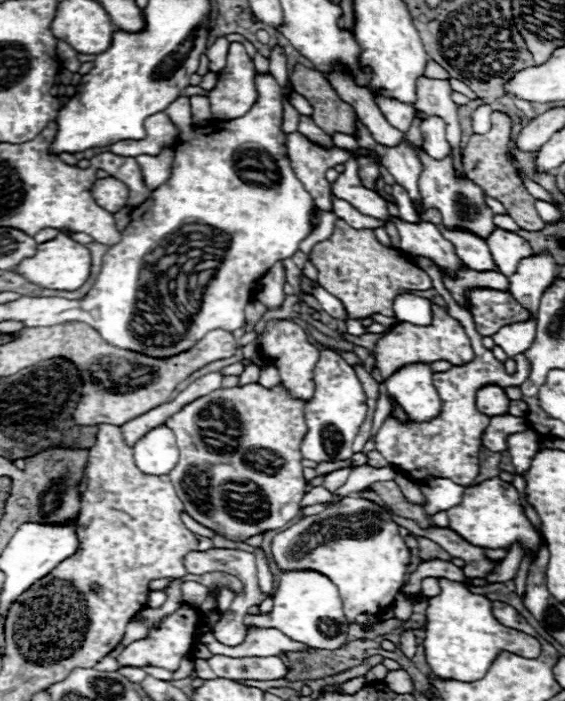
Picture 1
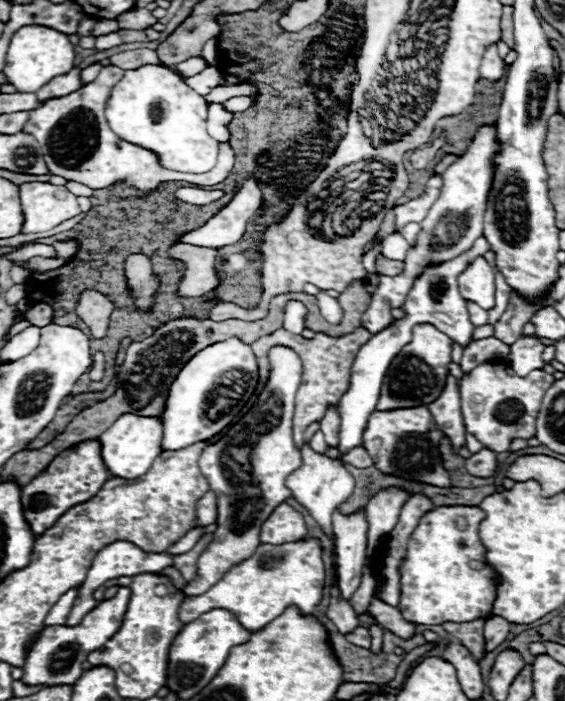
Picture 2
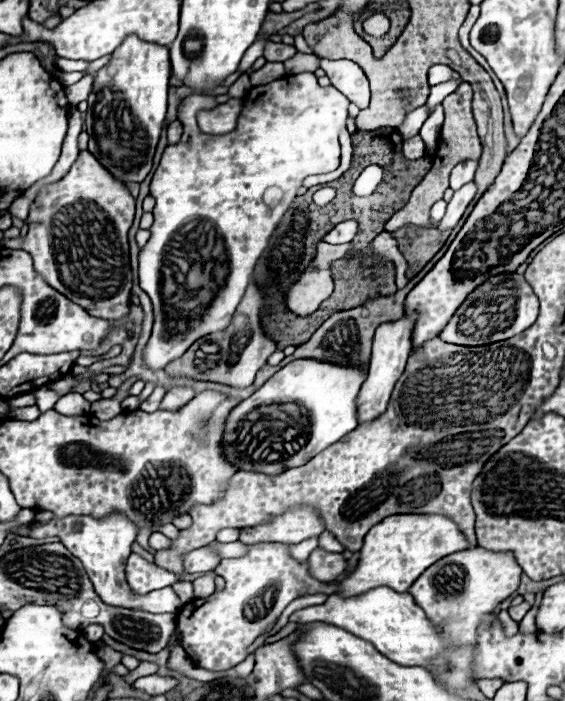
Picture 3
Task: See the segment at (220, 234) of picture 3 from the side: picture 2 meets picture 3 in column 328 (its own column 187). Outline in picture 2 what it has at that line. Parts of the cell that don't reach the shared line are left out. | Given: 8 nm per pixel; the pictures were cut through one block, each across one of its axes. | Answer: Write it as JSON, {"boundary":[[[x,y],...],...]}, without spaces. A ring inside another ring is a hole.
{"boundary":[[[146,64],[136,70],[126,70],[124,78],[112,88],[108,100],[106,100],[106,120],[110,122],[110,128],[122,138],[128,140],[136,146],[148,148],[160,156],[160,162],[166,168],[178,170],[178,172],[192,172],[192,174],[202,174],[214,168],[216,158],[218,158],[218,142],[212,140],[206,132],[206,102],[200,100],[200,94],[194,94],[180,76],[176,76],[170,68],[166,66],[154,66]]]}

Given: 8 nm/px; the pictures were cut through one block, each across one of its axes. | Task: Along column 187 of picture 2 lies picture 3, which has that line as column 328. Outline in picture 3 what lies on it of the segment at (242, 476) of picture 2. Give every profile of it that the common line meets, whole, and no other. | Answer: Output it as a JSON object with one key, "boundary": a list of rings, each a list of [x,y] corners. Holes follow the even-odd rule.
{"boundary":[[[276,542],[256,544],[250,546],[248,554],[242,558],[222,560],[216,574],[226,580],[224,590],[208,596],[202,606],[192,606],[192,602],[182,606],[176,628],[166,646],[166,650],[182,646],[196,668],[210,672],[224,672],[238,666],[248,656],[248,646],[278,620],[282,610],[292,600],[304,594],[316,594],[316,590],[322,590],[324,594],[332,594],[336,590],[336,584],[326,584],[312,578],[308,574],[308,562],[292,560],[288,556],[288,546]]]}

